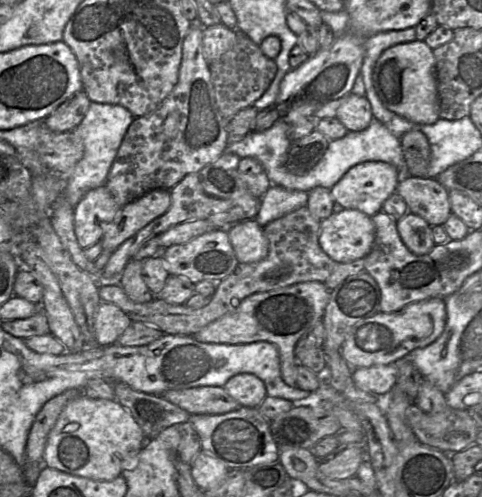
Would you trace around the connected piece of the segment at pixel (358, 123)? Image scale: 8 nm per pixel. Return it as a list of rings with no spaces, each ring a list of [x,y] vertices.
[[[353,93],[343,97],[336,118],[351,132],[365,130],[374,120],[371,104],[366,96]]]

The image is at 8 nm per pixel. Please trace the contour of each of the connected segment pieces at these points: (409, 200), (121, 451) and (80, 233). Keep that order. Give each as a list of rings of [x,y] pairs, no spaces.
[[[403,176],[396,193],[404,199],[409,212],[419,215],[430,226],[443,225],[452,214],[449,190],[436,178]]]
[[[83,394],[60,413],[48,435],[43,463],[74,476],[111,481],[137,466],[145,441],[141,427],[116,399],[92,399]]]
[[[105,185],[89,190],[74,207],[74,231],[79,245],[86,249],[98,243],[121,208]]]

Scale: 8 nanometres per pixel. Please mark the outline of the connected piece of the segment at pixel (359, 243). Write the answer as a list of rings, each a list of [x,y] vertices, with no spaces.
[[[359,210],[333,212],[320,223],[319,245],[337,263],[364,259],[372,250],[374,241],[372,218]]]

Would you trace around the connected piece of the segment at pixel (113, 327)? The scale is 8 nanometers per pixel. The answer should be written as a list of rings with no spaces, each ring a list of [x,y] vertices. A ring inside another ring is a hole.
[[[102,301],[95,316],[95,337],[99,346],[115,344],[132,320],[117,305]]]

